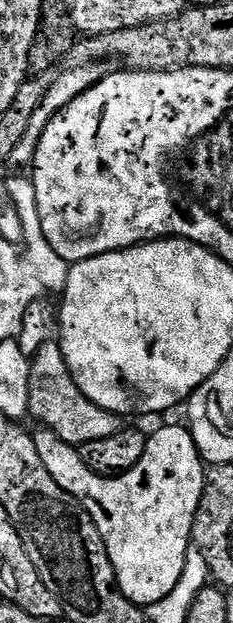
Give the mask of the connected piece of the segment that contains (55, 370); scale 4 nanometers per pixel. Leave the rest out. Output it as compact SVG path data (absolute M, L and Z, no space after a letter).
M55 340L41 344L41 348L31 358L29 414L32 419L35 417L39 421L40 427L52 430L61 436L61 440L65 440L65 444L76 448L93 444L93 440L106 440L125 426L120 415L93 404L93 400L89 400L89 396L77 388L69 372L69 364L65 364L63 350Z

